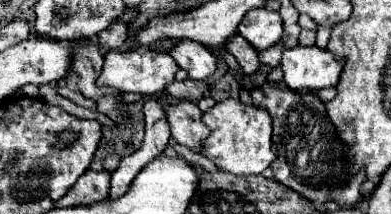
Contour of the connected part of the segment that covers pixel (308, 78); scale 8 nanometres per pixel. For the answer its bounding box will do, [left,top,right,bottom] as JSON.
[281,47,343,89]

